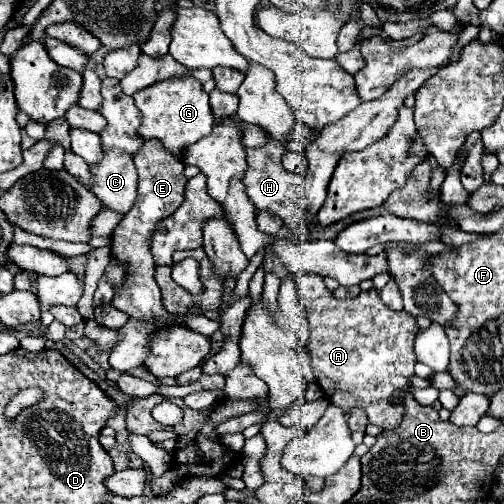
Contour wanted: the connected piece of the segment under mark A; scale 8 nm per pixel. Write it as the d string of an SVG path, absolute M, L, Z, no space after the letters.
M303 272L297 276L297 290L301 296L301 304L309 312L311 338L307 350L311 354L313 376L323 388L325 398L329 398L331 404L343 408L345 414L349 414L353 408L363 408L369 416L369 422L379 426L381 430L397 428L403 416L403 404L399 406L391 404L391 394L403 388L409 390L409 376L413 376L413 366L417 362L413 354L413 340L415 340L415 332L419 330L415 318L405 310L395 312L387 308L379 300L377 290L363 292L355 300L337 300L333 292L327 290L323 278L311 272Z

